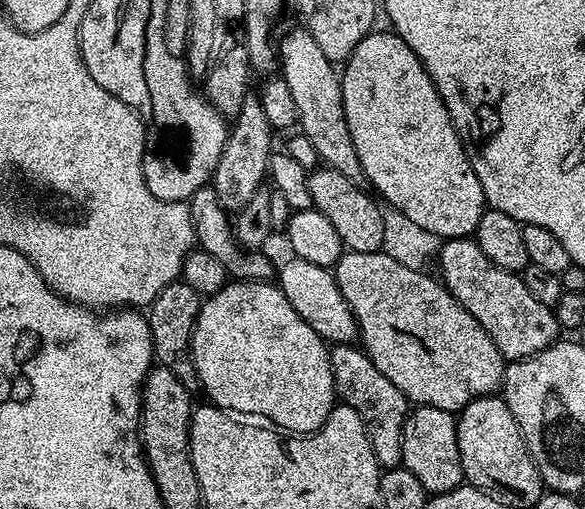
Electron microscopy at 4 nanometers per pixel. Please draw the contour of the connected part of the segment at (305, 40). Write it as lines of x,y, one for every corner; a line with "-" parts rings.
302,26
291,28
283,37
278,37
277,64
281,69
281,78
285,86
289,86
293,102
297,105
297,124
301,135
313,142
313,150
317,150
320,161
326,167
337,170
337,174
345,174
345,178
354,184
366,185
367,175
363,173
361,158
357,158
357,150
345,122
343,82
336,65
325,58
325,54
321,54
321,46
313,42
313,34
309,34

